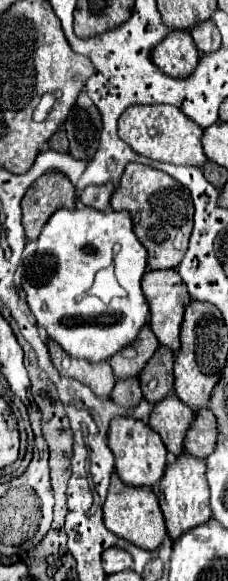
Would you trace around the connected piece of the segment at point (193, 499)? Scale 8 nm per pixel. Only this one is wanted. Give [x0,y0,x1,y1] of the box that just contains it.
[158,453,210,539]

